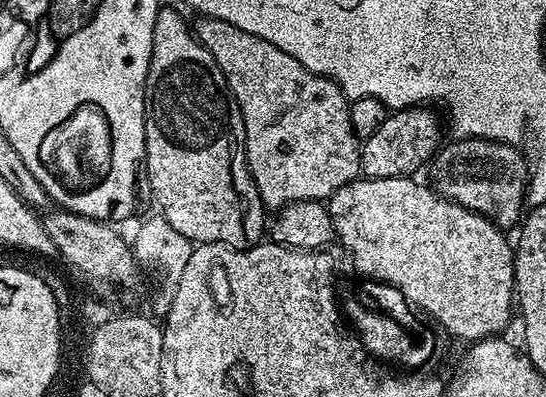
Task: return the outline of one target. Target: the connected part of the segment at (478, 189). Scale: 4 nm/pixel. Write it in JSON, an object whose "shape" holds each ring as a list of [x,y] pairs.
{"shape":[[[460,139],[448,143],[435,154],[432,160],[434,190],[445,199],[451,199],[453,203],[464,205],[477,215],[484,215],[486,218],[494,220],[503,229],[509,229],[514,222],[515,226],[523,218],[522,199],[524,203],[528,195],[528,167],[523,156],[510,144],[496,143],[492,139]]]}

